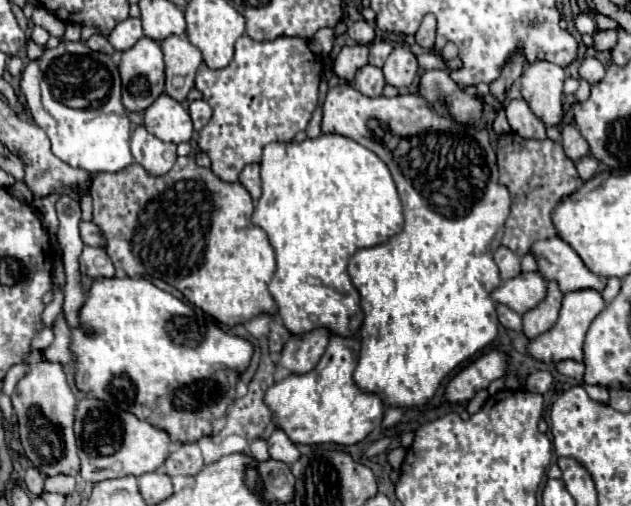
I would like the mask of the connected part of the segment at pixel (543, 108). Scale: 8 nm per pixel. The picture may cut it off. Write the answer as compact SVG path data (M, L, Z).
M534 62L522 72L522 98L546 128L564 122L562 84L566 72L552 62Z

